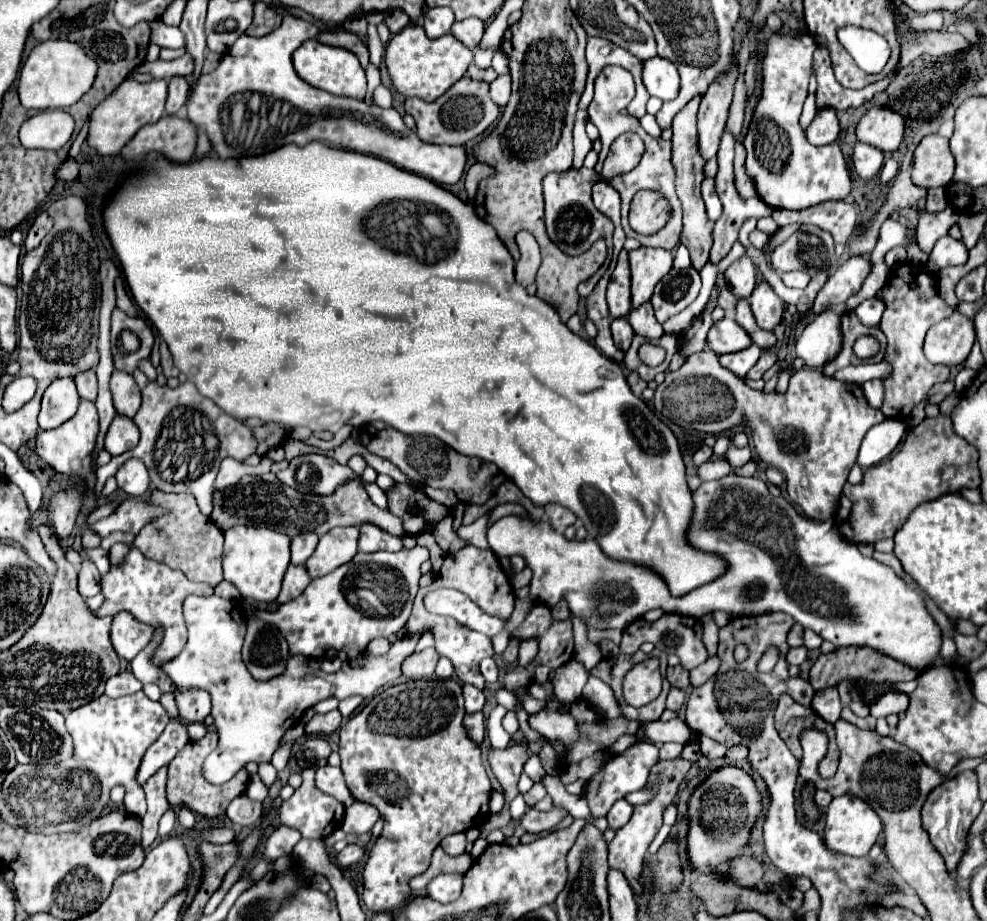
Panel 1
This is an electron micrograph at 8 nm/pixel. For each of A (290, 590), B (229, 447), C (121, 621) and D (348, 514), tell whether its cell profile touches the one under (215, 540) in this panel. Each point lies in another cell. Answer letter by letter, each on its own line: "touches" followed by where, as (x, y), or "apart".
A: apart
B: touches (175, 492)
C: apart
D: touches (215, 524)

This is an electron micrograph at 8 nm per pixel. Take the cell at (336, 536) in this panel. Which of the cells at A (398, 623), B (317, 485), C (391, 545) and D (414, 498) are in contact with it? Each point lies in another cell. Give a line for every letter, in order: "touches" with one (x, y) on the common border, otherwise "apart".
A: touches (335, 568)
B: apart
C: touches (358, 538)
D: apart

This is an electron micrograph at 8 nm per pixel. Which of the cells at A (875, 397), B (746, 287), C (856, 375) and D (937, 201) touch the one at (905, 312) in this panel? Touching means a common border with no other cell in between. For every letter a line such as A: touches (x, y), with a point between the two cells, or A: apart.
A: touches (882, 393)
B: apart
C: touches (889, 370)
D: apart

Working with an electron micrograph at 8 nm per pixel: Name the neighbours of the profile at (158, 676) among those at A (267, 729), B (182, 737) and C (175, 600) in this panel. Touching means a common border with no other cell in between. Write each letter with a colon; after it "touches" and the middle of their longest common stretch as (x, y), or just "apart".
A: touches (169, 676)
B: apart
C: touches (155, 647)

